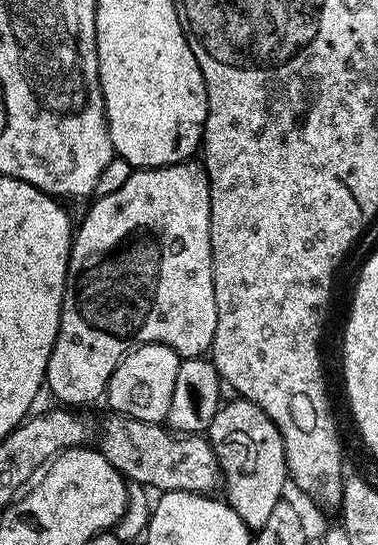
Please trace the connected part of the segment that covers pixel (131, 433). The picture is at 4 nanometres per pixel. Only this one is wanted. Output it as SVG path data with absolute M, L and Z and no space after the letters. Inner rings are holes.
M108 413L104 424L98 427L98 449L114 465L114 469L124 476L125 480L141 483L145 489L157 487L157 492L165 491L194 491L197 493L212 493L221 486L220 462L216 460L216 454L211 443L203 434L179 435L173 433L167 426L159 423L147 423L138 421L129 415L117 415Z

